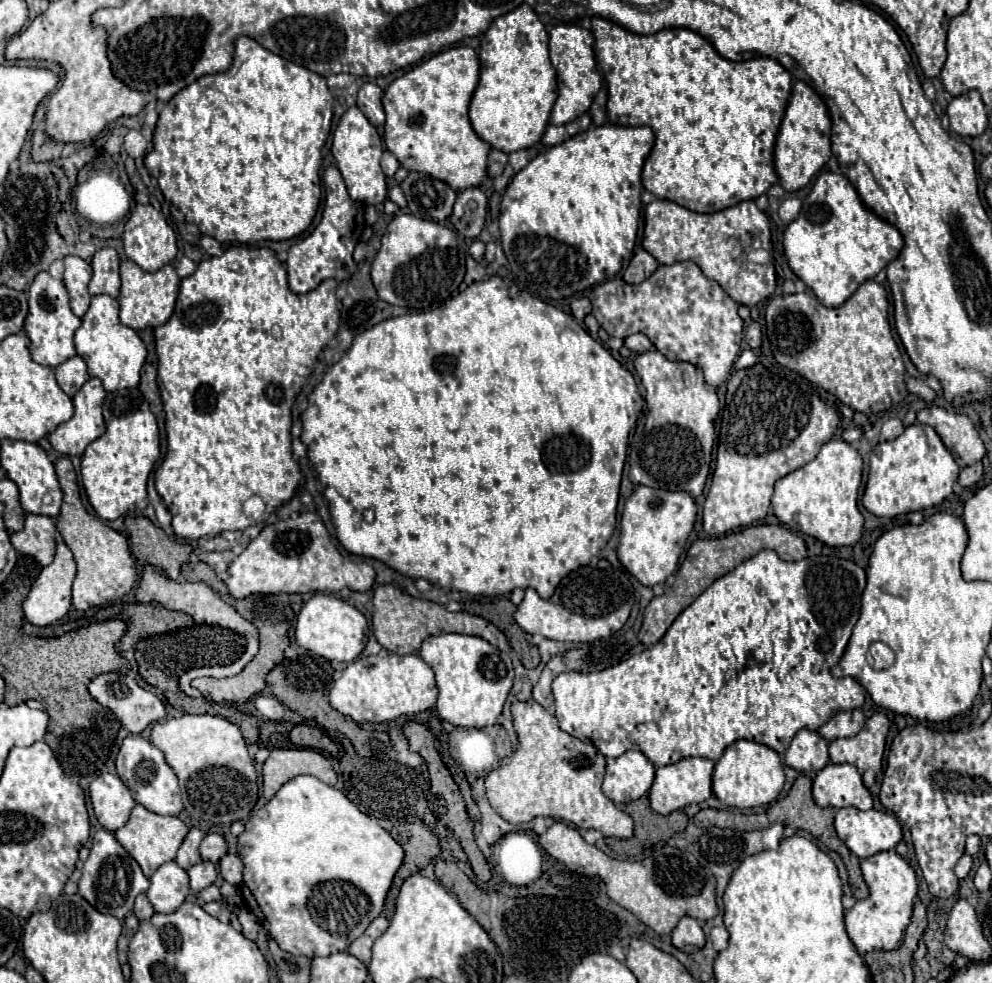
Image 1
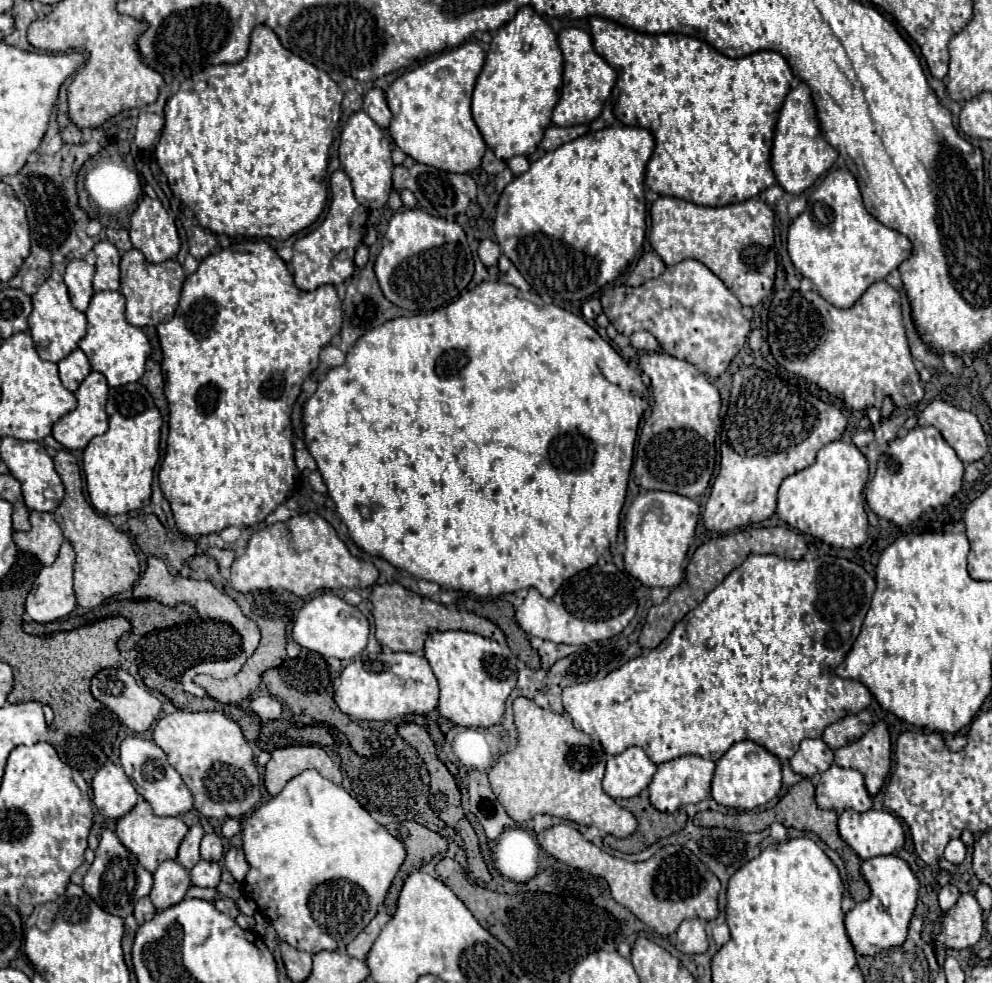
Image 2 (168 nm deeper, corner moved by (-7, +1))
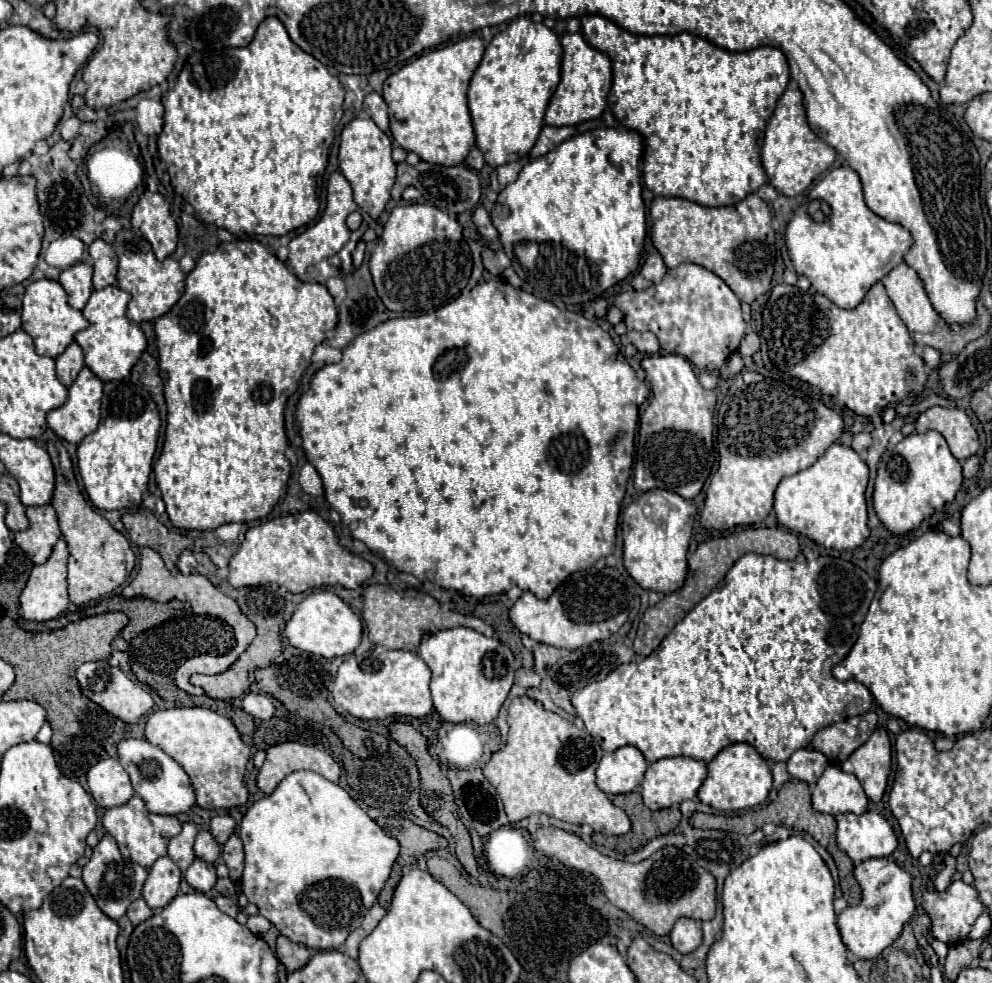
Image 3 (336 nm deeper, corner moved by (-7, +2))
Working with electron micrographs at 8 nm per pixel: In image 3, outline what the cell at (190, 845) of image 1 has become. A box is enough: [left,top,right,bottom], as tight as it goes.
[168,823,196,871]

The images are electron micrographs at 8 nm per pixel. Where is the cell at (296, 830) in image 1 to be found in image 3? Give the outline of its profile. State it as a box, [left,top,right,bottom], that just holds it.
[240,771,400,951]

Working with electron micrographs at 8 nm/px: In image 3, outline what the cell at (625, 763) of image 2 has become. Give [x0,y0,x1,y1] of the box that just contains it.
[596,747,648,795]

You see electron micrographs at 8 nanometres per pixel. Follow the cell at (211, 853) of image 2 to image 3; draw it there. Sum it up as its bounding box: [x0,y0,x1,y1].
[194,831,220,863]

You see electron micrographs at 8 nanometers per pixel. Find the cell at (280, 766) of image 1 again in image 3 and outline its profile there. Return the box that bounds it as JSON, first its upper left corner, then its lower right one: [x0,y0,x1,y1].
[256,741,340,795]

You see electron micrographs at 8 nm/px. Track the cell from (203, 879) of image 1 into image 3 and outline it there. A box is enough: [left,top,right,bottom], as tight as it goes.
[184,859,216,893]

